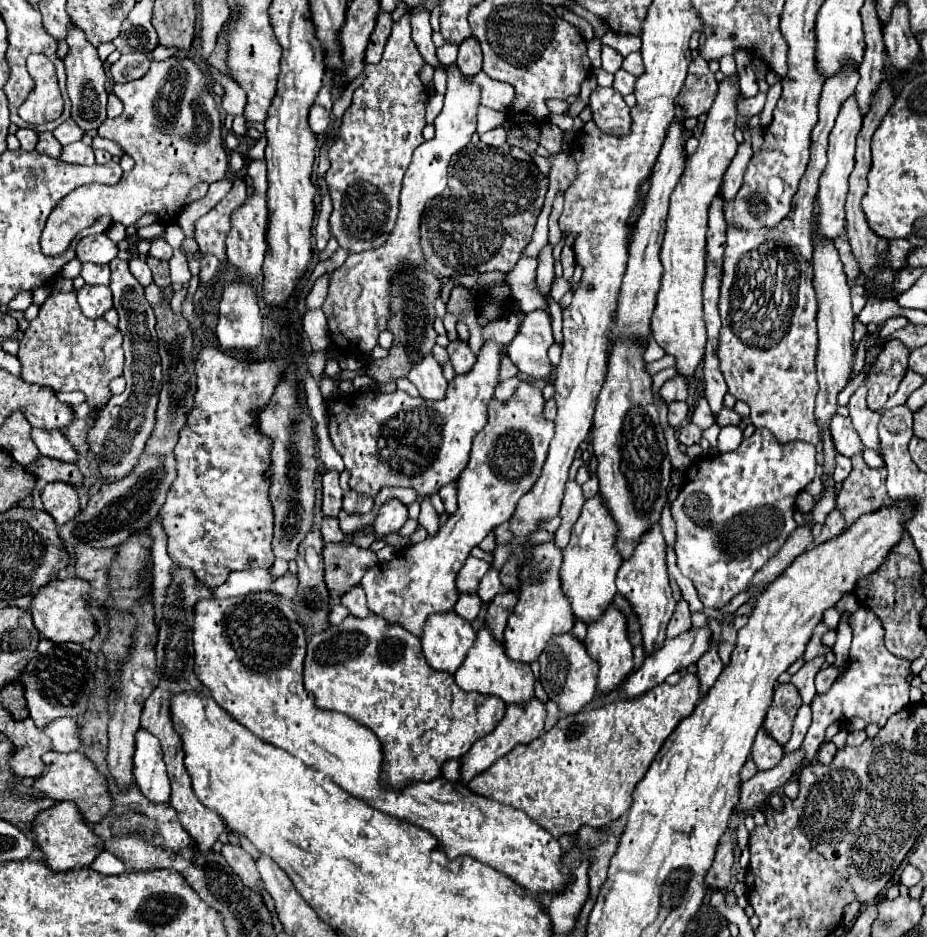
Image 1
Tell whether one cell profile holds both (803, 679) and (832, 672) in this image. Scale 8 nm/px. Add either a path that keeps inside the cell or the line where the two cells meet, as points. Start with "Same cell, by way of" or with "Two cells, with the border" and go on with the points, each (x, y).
Two cells, with the border (818, 693), (816, 691), (814, 679), (816, 678), (816, 675), (819, 673), (819, 670), (821, 670), (821, 668), (824, 667), (824, 665), (826, 664)

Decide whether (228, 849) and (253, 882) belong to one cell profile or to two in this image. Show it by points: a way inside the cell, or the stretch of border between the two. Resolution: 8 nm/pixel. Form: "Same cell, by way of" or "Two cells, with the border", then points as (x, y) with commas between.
Same cell, by way of (237, 866)

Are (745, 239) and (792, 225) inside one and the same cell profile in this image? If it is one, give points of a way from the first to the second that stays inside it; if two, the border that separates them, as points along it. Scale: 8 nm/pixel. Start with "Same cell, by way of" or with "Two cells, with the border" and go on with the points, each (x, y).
Same cell, by way of (771, 235)

